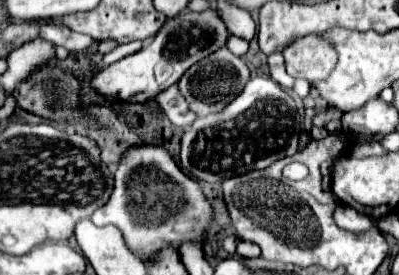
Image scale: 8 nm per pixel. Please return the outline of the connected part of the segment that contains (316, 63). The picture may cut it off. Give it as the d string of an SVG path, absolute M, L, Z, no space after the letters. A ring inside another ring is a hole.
M307 34L293 40L283 50L283 56L287 64L287 74L291 74L293 78L303 78L309 84L325 78L337 62L335 48L329 42L321 40L319 34Z

